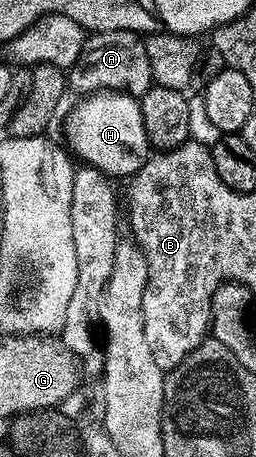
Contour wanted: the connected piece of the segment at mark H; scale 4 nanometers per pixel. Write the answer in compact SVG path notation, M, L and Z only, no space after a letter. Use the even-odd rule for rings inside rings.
M121 90L92 92L79 100L82 101L71 110L66 120L65 143L69 151L75 157L78 155L83 165L100 170L106 176L133 178L152 155L150 143L144 134L141 103L129 92Z

